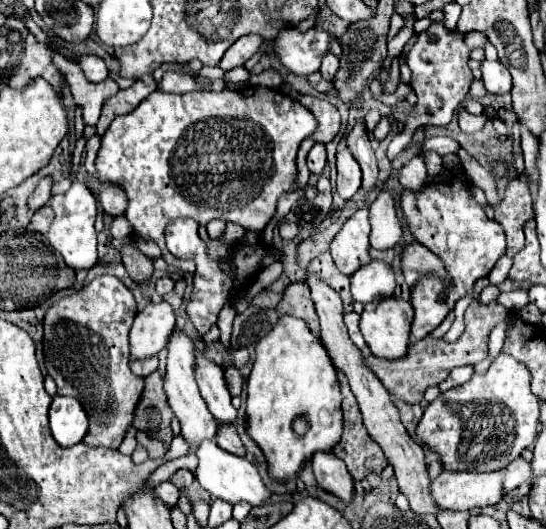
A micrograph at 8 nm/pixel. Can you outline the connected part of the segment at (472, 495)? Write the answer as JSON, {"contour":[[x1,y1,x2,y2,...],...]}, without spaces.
{"contour":[[443,471,429,483,435,505,443,511,481,511,501,501,501,481,505,471,497,473,453,473]]}

